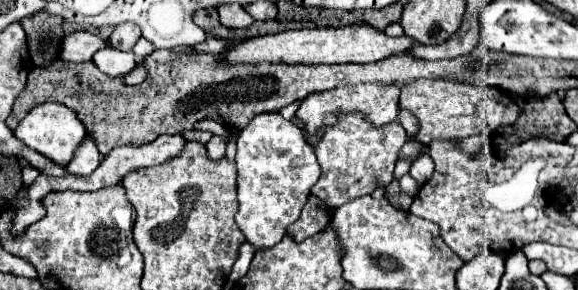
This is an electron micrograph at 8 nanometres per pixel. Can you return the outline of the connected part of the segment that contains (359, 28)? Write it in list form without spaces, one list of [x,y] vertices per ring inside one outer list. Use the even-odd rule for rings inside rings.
[[[345,25],[345,27],[325,27],[325,29],[299,29],[283,31],[275,35],[245,39],[235,43],[225,59],[229,63],[371,63],[385,57],[393,57],[411,49],[415,39],[407,35],[389,37],[383,31],[377,31],[369,25]]]

